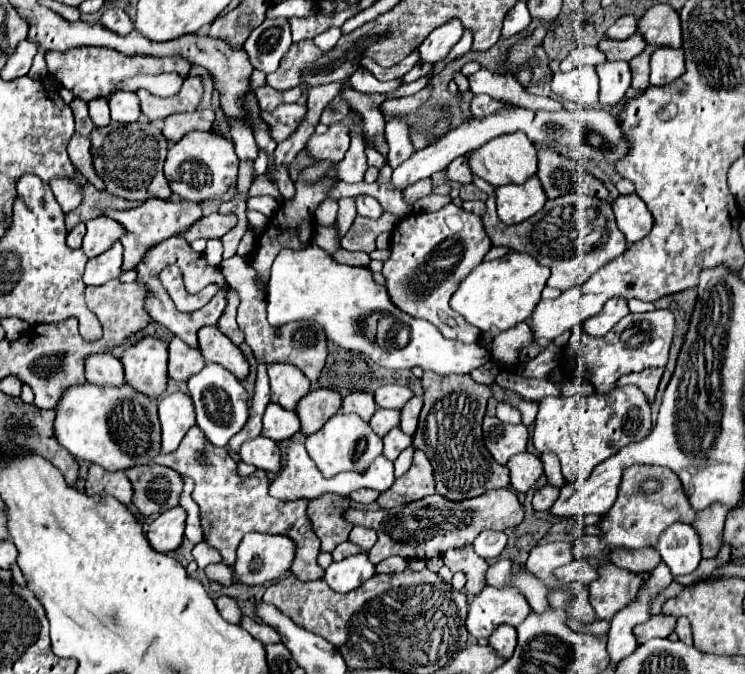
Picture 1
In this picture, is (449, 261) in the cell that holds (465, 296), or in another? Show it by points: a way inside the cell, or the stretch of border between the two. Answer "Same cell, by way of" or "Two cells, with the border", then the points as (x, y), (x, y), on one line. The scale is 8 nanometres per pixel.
Two cells, with the border (471, 323), (468, 323), (460, 313), (454, 311), (450, 307), (449, 302), (452, 295), (458, 290), (460, 283), (480, 263)

